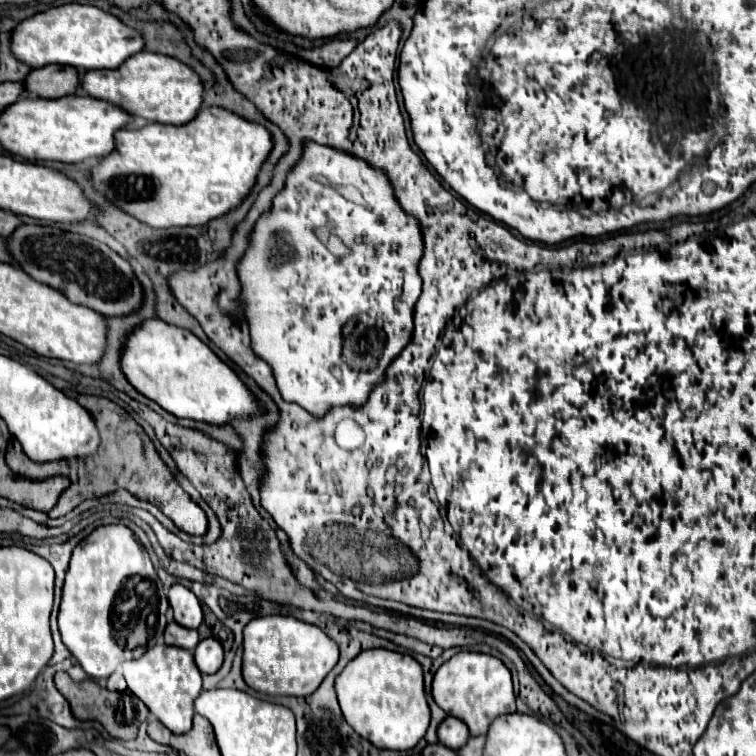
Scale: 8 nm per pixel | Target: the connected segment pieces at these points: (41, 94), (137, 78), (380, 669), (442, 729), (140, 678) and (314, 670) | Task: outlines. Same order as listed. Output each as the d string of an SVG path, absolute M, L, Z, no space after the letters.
M44 66L32 70L24 80L28 92L38 98L62 98L80 90L80 72L72 66Z
M152 52L134 54L120 70L92 70L84 74L84 92L104 98L132 116L142 116L160 124L186 124L200 112L204 104L202 78L184 62Z
M384 648L360 652L336 678L336 692L346 722L378 748L410 750L428 730L430 708L424 692L422 666L408 654Z
M446 716L446 720L438 726L438 740L452 750L460 750L464 742L470 740L470 730L458 718Z
M164 642L152 646L138 660L122 664L128 688L148 706L148 710L174 734L184 734L192 728L194 700L202 690L202 674L194 664L194 656L188 650L168 646Z
M292 616L254 618L244 628L244 682L268 696L308 696L338 662L338 646L318 626Z

